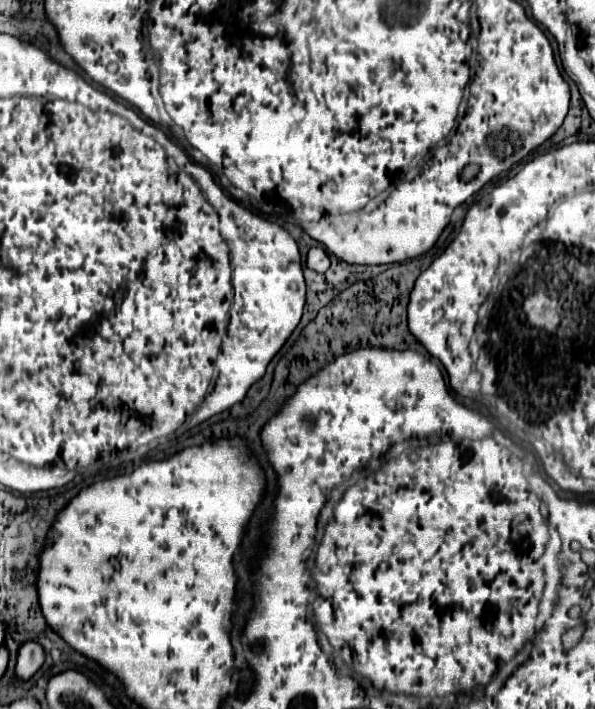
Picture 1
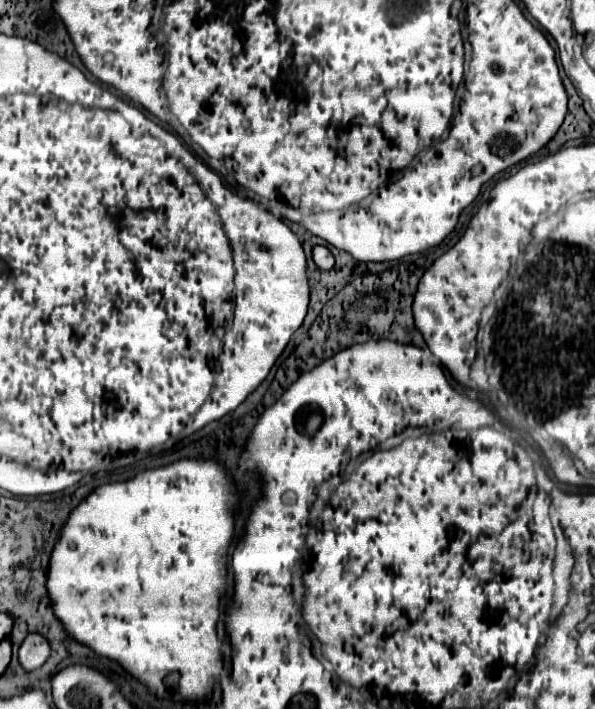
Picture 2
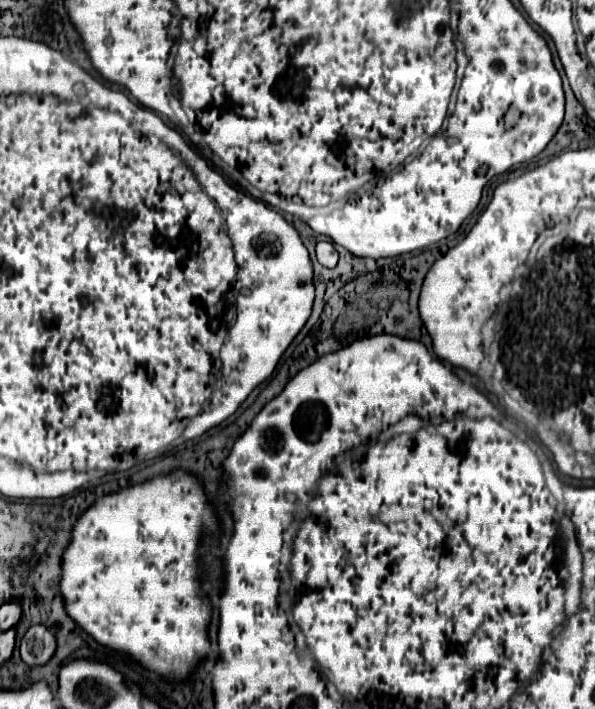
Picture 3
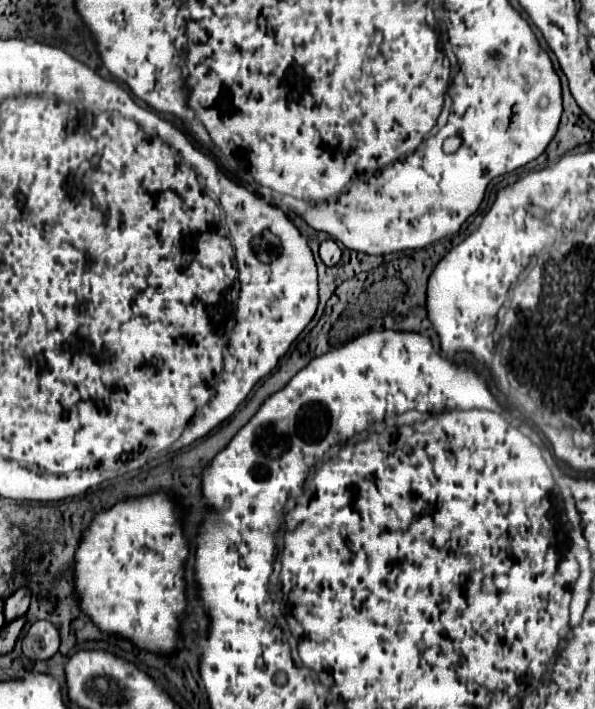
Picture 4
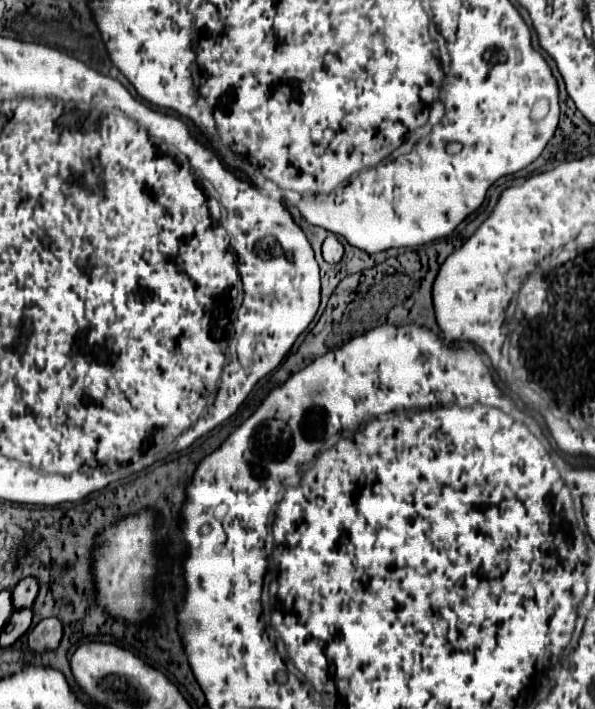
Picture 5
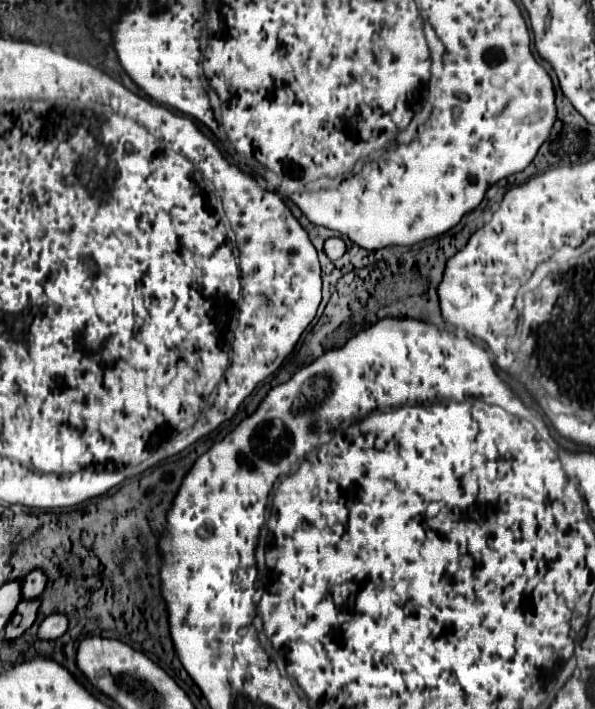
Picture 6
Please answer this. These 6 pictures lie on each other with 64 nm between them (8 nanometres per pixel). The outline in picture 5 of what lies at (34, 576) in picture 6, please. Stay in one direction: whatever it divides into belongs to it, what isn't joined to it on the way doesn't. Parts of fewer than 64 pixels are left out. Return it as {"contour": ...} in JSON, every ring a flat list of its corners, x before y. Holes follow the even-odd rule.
{"contour":[[20,580,20,584,12,590,12,612,30,608,38,592,38,582,34,580]]}

